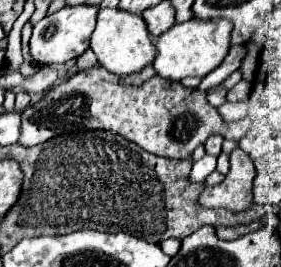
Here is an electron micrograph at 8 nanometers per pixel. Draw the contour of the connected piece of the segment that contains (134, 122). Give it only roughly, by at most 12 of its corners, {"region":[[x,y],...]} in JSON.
{"region":[[103,65],[21,115],[19,143],[105,129],[153,155],[189,157],[213,133],[239,141],[205,93]]}

